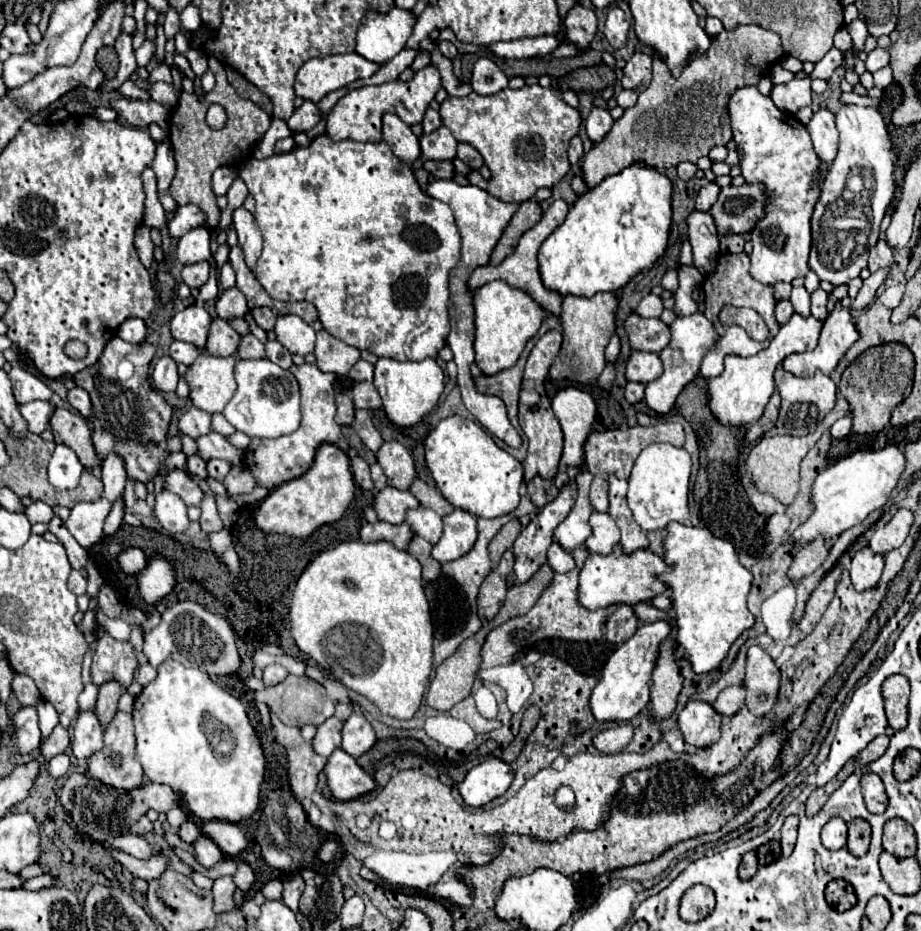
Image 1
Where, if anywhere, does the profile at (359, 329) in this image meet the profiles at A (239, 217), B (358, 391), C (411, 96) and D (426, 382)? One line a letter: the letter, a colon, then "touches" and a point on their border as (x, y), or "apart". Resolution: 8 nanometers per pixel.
A: touches (262, 238)
B: apart
C: touches (351, 139)
D: touches (408, 359)

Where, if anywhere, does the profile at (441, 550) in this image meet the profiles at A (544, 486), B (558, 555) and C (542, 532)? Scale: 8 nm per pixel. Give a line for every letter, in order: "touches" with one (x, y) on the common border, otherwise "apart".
A: apart
B: apart
C: apart

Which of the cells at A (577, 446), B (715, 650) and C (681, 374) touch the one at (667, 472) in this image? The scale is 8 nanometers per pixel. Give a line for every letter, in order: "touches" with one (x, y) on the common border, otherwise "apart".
A: apart
B: touches (676, 522)
C: apart

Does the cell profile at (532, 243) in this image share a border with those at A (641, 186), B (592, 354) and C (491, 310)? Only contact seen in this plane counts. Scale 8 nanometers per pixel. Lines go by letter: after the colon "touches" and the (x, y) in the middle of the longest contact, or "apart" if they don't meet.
A: touches (539, 250)
B: touches (560, 306)
C: touches (515, 287)

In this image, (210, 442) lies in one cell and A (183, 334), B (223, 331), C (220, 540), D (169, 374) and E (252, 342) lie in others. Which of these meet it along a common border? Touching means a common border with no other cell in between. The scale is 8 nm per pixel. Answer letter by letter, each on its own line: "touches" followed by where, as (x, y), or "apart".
A: apart
B: apart
C: apart
D: apart
E: apart

